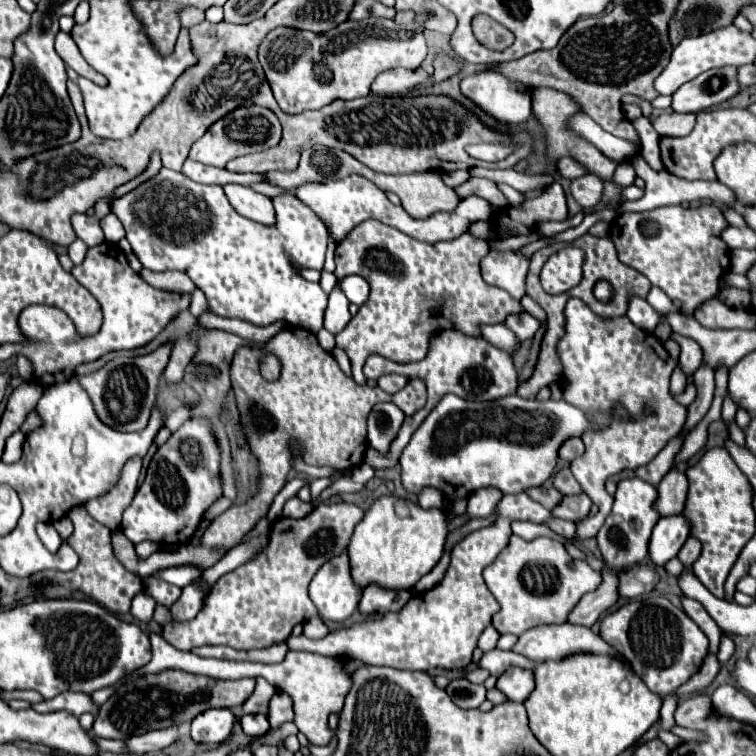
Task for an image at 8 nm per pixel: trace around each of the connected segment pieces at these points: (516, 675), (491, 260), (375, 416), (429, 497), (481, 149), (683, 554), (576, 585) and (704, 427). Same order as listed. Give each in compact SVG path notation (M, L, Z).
M510 668L498 678L496 688L512 702L524 702L530 692L534 690L534 672L532 670L520 670Z
M488 252L482 258L482 278L486 284L496 286L520 300L526 294L524 278L528 272L528 258L516 256L516 252Z
M376 404L368 416L368 444L380 452L386 452L396 438L404 412L396 404Z
M426 490L426 492L422 492L420 498L418 498L418 502L420 502L420 506L426 508L426 510L430 510L430 508L444 508L444 506L446 506L446 500L444 500L442 494L436 492L436 490Z
M474 144L474 146L468 146L468 154L472 158L480 158L480 160L488 160L488 162L504 160L510 152L512 152L512 148L502 146L502 144Z
M688 538L688 540L684 542L684 546L680 548L678 558L680 558L680 562L684 564L684 570L686 570L686 572L692 572L692 562L696 562L700 550L702 550L702 546L700 546L700 542L698 542L696 538Z
M512 536L496 562L484 570L484 580L500 604L500 610L492 618L492 626L498 632L520 636L524 630L538 624L566 622L580 598L601 584L602 573L594 572L582 560L574 560L564 544L550 537L541 536L528 542L520 536Z
M702 420L702 422L688 434L688 438L684 440L684 446L682 446L680 454L676 454L676 458L674 458L674 468L676 468L676 464L686 462L686 460L690 460L694 454L698 454L698 452L702 450L702 446L706 444L706 436L708 436L708 422Z

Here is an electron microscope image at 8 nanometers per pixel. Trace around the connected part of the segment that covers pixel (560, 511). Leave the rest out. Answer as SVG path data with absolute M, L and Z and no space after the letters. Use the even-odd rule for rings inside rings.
M580 492L574 496L564 496L560 506L556 506L556 510L552 510L552 516L574 522L578 518L584 518L588 514L590 506L592 506L592 500L588 498L586 492Z

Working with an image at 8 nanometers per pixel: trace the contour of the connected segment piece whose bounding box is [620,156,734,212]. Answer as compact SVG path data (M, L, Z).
M636 156L632 160L632 166L636 170L636 176L640 176L644 182L646 182L646 188L644 188L644 198L636 200L636 202L624 202L620 212L644 212L644 210L654 210L654 208L660 208L660 206L672 206L672 204L682 204L682 202L706 202L706 200L712 200L712 202L728 202L728 204L734 204L734 194L732 190L728 190L726 186L722 186L720 182L688 182L688 180L682 180L682 178L676 178L672 176L670 172L662 170L662 172L654 172L644 160L642 156Z

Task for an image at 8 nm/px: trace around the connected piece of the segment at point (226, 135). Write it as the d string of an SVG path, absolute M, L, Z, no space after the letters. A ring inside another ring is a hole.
M240 106L232 114L226 114L224 118L220 118L200 140L196 140L190 148L188 158L194 162L224 168L226 162L232 158L262 152L276 146L280 142L280 132L282 132L280 122L270 110L260 108L260 106L250 106L250 108Z

